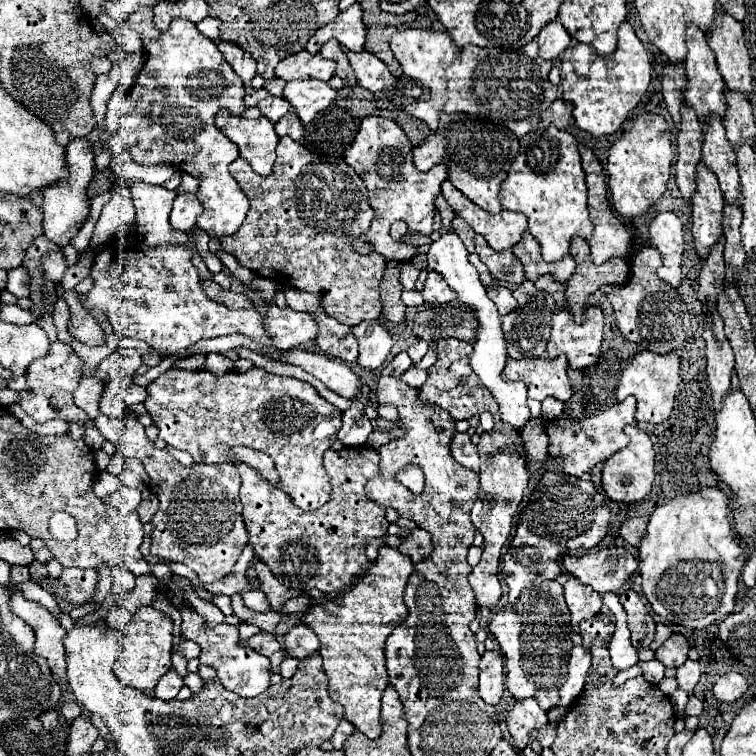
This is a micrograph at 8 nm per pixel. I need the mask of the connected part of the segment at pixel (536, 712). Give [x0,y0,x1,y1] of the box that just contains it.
[507,698,547,750]

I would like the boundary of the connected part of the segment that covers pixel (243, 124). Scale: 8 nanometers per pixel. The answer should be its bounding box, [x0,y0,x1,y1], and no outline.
[215,112,277,176]

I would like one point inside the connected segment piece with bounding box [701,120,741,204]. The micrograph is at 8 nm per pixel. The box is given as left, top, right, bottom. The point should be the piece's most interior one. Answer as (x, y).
(718, 155)

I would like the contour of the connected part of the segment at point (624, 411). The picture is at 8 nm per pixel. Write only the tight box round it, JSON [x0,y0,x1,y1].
[545,396,637,476]

